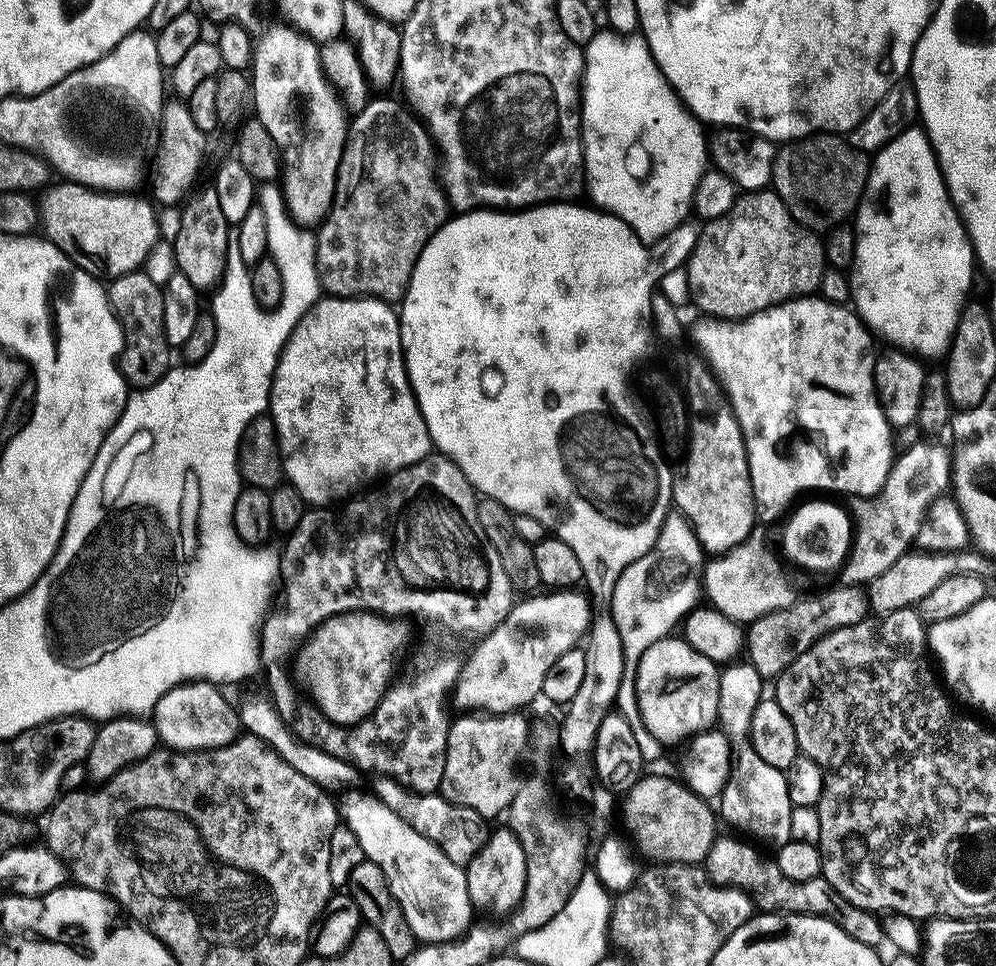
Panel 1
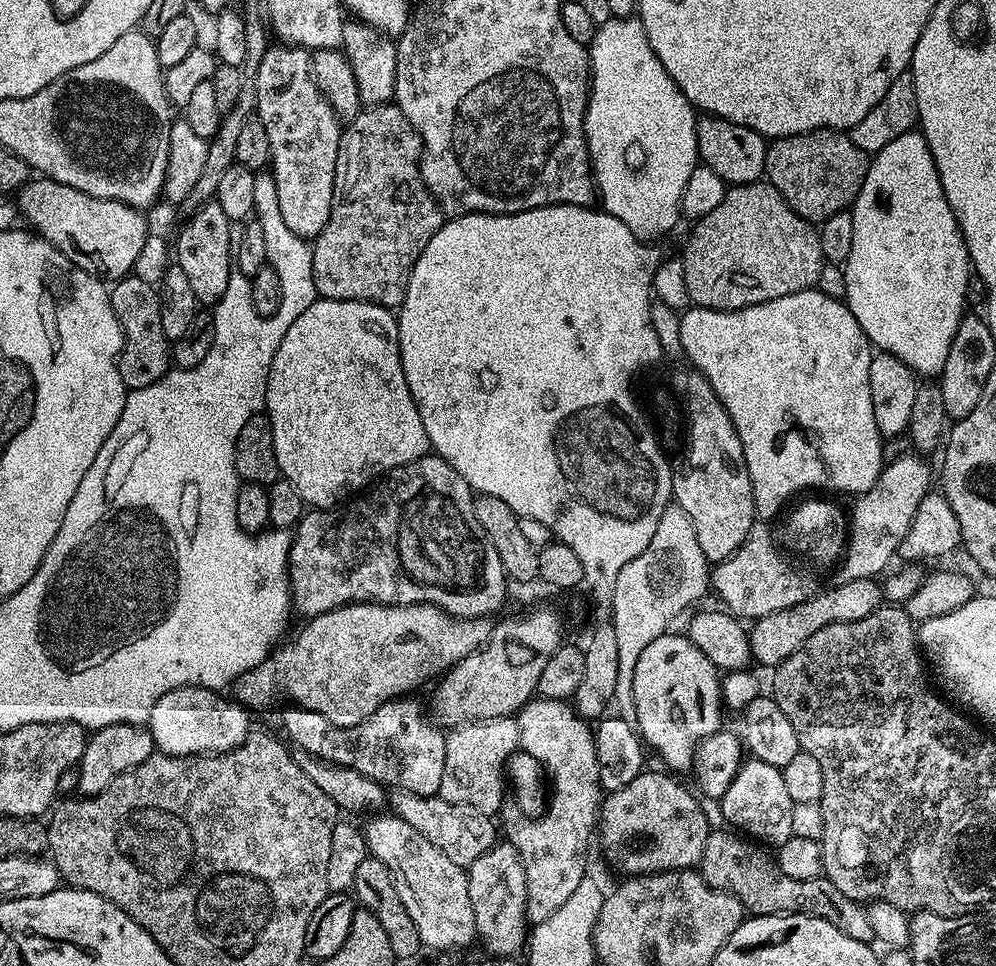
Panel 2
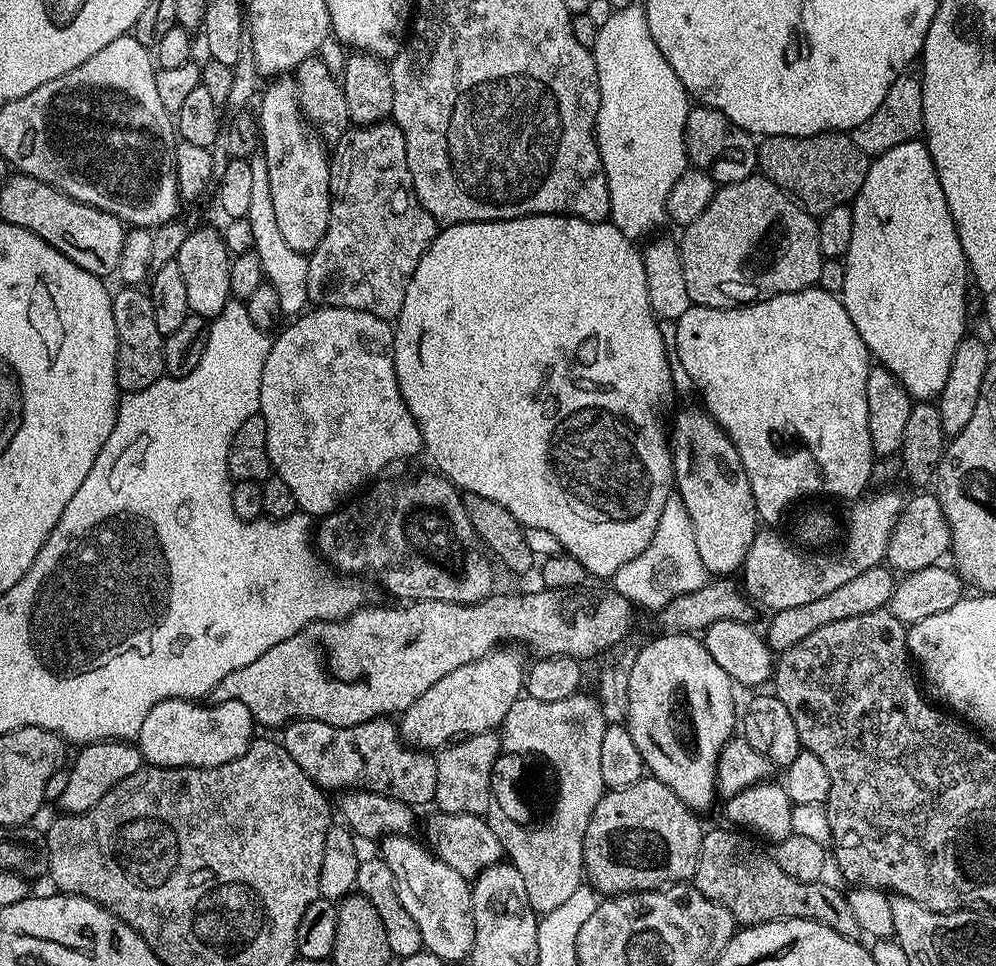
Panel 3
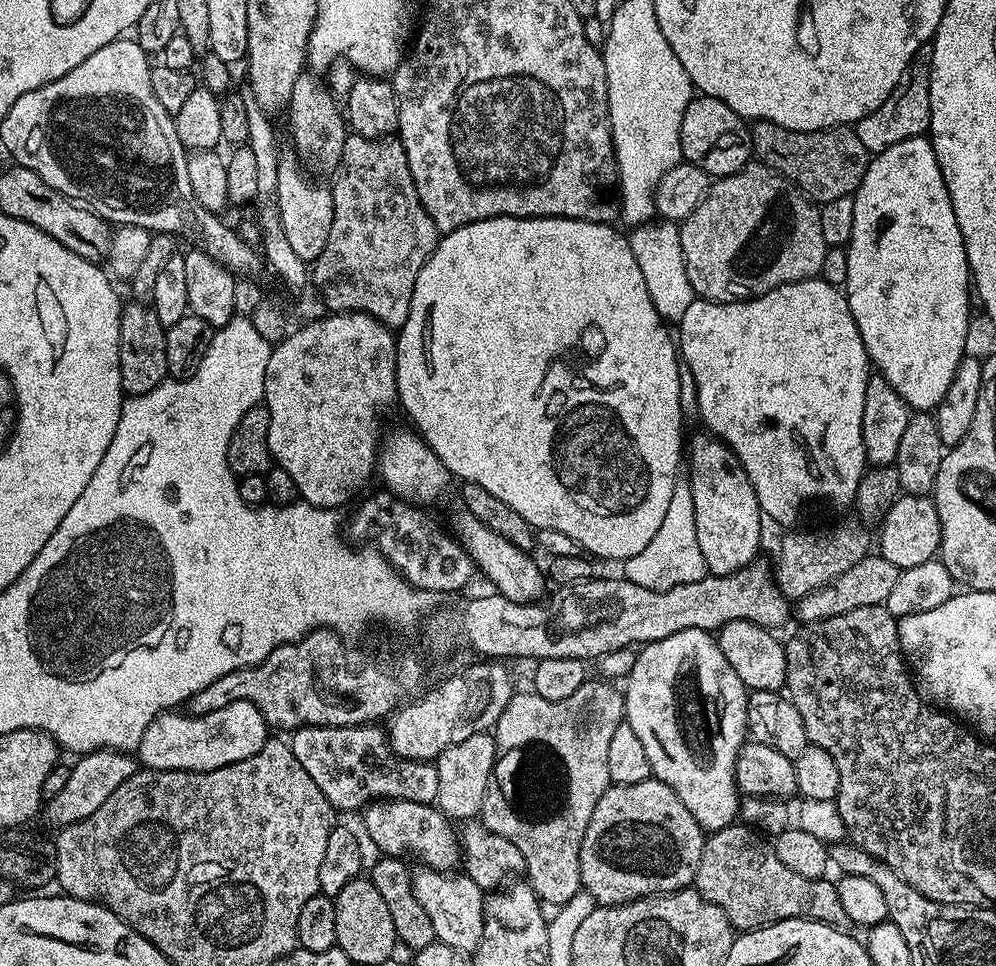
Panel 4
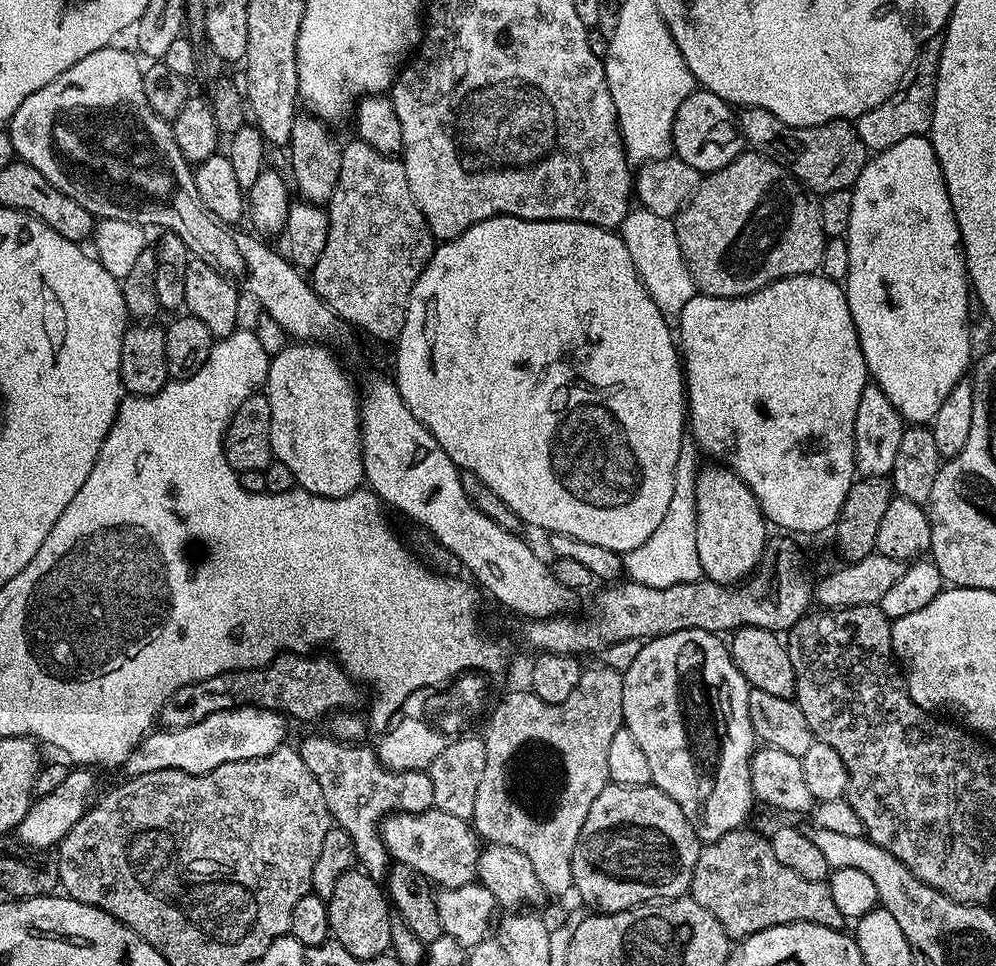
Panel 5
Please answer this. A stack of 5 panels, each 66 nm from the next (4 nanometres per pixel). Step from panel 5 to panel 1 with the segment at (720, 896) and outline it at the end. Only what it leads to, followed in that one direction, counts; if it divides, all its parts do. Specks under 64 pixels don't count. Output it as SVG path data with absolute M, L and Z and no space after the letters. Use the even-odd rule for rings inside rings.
M717 835L710 846L706 871L712 883L740 889L752 899L753 905L761 913L824 916L834 922L834 926L846 930L846 934L850 934L854 942L862 942L862 946L879 949L880 943L885 943L884 928L877 913L867 912L862 906L854 906L854 902L846 902L846 898L842 898L842 894L838 894L838 890L834 890L834 886L830 886L830 882L826 882L823 875L810 878L810 882L794 882L778 870L775 859L768 857L767 860L759 852L759 847L753 846L747 839L732 836Z

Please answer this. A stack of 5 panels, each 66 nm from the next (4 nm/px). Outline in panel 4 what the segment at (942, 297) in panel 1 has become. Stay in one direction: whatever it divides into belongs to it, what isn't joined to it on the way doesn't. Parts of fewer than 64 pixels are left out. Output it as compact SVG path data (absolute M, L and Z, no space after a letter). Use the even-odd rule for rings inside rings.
M927 135L906 138L906 142L898 142L886 150L875 153L869 159L868 169L857 186L854 195L854 234L846 245L848 253L848 283L846 295L850 314L854 314L854 322L858 326L858 334L862 334L862 342L868 351L871 367L879 375L894 386L896 393L908 403L909 409L918 412L932 412L946 398L946 390L950 390L950 382L954 382L954 370L958 370L958 362L964 355L968 344L968 292L970 296L970 273L968 259L962 242L962 230L958 230L958 218L954 218L954 206L950 202L950 194L946 190L946 182L942 178L942 170L938 166L938 158L932 149L931 139Z

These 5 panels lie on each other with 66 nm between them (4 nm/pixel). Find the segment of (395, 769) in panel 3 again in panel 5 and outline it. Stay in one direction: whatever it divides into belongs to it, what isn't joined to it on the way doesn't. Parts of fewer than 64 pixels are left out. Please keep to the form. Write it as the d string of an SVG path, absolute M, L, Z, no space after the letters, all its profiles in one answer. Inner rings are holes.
M330 734L325 736L310 736L298 744L302 762L306 762L310 774L318 781L322 790L322 798L326 798L326 810L330 810L335 827L346 830L354 842L354 850L359 867L373 876L377 882L383 881L390 871L390 857L384 846L382 835L382 811L395 810L397 812L425 812L434 805L434 782L430 782L430 774L425 770L406 770L405 772L392 772L376 756L371 747L354 746L358 748L347 748L345 741L335 738Z

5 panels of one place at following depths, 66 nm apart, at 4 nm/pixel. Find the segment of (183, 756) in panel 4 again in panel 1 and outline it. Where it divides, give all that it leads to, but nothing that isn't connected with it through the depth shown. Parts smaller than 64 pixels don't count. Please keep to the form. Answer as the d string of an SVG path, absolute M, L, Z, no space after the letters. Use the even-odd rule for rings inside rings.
M189 682L172 688L157 703L154 709L154 723L157 737L167 747L185 752L202 748L221 748L235 740L241 731L238 712L228 705L221 689L207 682Z

